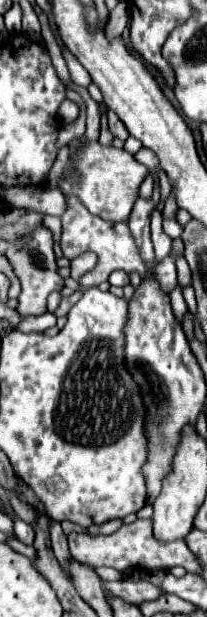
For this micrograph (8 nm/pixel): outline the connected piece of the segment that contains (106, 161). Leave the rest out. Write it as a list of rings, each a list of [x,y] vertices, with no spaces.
[[[82,139],[80,147],[70,153],[70,163],[64,169],[64,175],[58,183],[58,189],[66,197],[76,197],[90,209],[92,215],[98,215],[106,221],[128,221],[132,205],[138,197],[142,179],[148,175],[148,169],[140,165],[128,151],[116,147],[104,147],[98,141]]]

